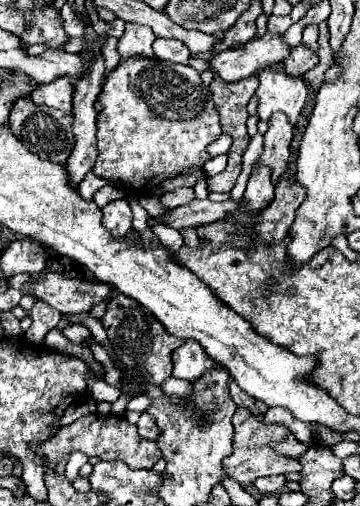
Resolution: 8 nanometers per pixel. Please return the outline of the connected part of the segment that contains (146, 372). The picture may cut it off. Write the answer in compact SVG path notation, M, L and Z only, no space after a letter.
M117 294L107 304L107 312L101 318L101 324L107 330L107 336L115 346L117 358L127 366L129 372L141 376L143 380L147 380L149 384L155 384L155 386L161 386L161 382L171 376L173 364L169 360L169 354L173 352L173 348L181 346L183 340L171 336L163 328L163 324L159 320L155 320L155 316L151 312L147 312L147 308L143 308L139 302L135 302L133 298L125 296L125 294Z

